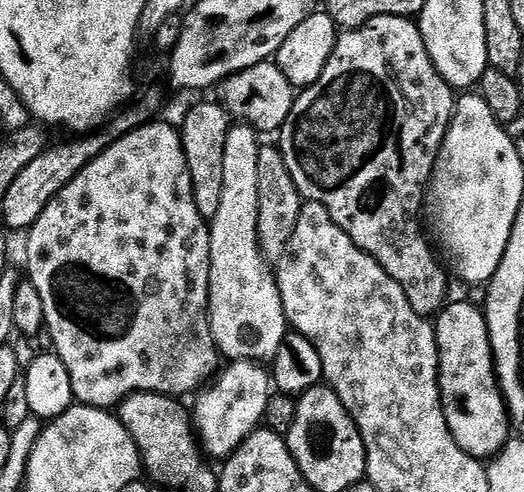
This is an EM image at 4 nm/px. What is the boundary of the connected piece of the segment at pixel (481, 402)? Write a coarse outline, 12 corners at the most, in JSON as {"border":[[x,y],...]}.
{"border":[[485,313],[434,324],[444,415],[464,452],[507,445],[508,404]]}

